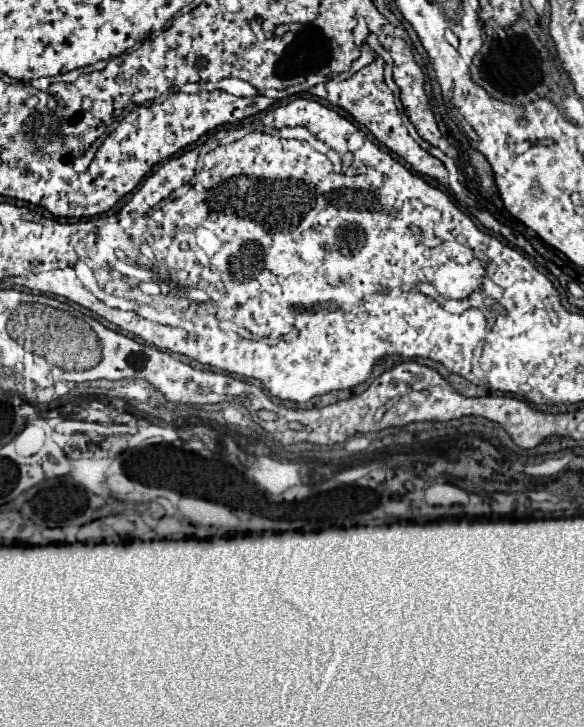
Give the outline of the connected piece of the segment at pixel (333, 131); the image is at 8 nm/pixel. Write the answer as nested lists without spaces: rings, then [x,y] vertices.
[[[295,98],[293,102],[277,106],[275,110],[271,108],[263,118],[263,126],[271,126],[275,130],[303,126],[328,148],[337,152],[341,160],[349,151],[348,142],[351,134],[357,132],[355,124],[347,118],[339,116],[337,112],[325,108],[315,100],[305,98]]]

